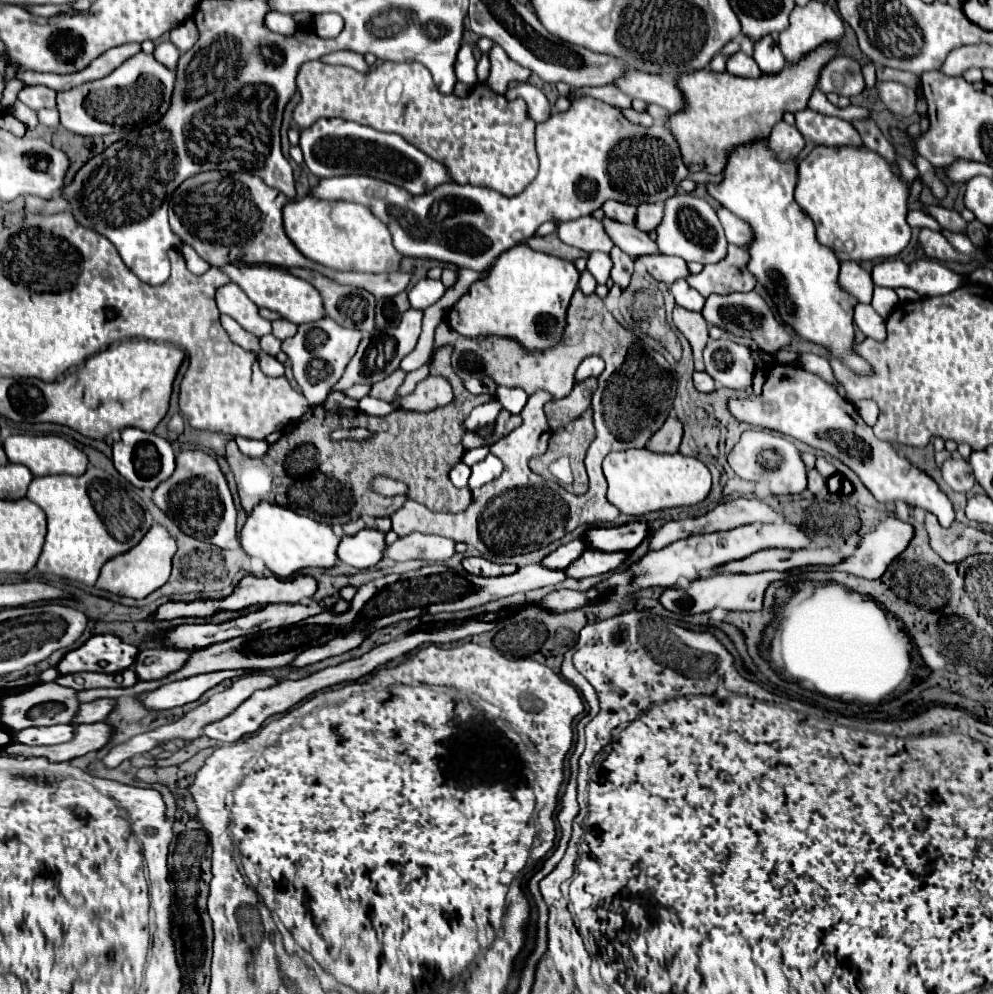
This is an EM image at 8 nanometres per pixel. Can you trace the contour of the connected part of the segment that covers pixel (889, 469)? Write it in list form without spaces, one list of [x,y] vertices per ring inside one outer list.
[[[774,364],[766,374],[762,394],[748,398],[730,398],[728,410],[740,422],[776,430],[838,458],[858,474],[862,484],[878,502],[902,500],[910,506],[924,508],[938,518],[942,528],[950,528],[956,520],[954,506],[940,490],[940,486],[928,474],[922,474],[922,470],[902,458],[892,448],[892,444],[878,440],[872,428],[860,418],[854,404],[844,400],[836,392],[836,386],[822,380],[818,374],[806,372],[800,366]]]

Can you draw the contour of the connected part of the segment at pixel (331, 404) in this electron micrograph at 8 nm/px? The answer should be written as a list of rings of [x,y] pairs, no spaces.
[[[334,392],[326,398],[326,402],[322,404],[328,412],[336,412],[336,410],[358,410],[358,400],[344,396],[344,392]]]

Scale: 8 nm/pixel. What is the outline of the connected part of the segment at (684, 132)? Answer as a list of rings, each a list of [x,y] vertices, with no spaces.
[[[818,50],[818,54],[810,54],[810,58],[806,58],[802,66],[794,66],[794,70],[790,70],[790,66],[784,66],[784,70],[776,76],[764,74],[756,80],[734,78],[724,72],[716,74],[712,70],[680,74],[676,78],[676,86],[682,92],[686,106],[680,112],[672,114],[670,120],[666,120],[666,128],[678,142],[682,160],[688,170],[720,174],[726,164],[730,146],[734,148],[738,144],[768,138],[772,126],[782,120],[784,112],[798,112],[806,108],[806,102],[816,88],[822,66],[834,54],[836,50]]]

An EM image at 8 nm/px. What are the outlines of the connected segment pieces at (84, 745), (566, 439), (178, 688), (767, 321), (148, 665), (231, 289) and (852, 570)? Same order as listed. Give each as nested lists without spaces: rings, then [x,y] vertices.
[[[106,722],[78,724],[74,730],[74,738],[70,742],[56,744],[56,746],[26,746],[18,742],[10,742],[6,748],[10,754],[18,754],[20,758],[46,756],[50,762],[64,762],[64,760],[84,756],[92,750],[100,750],[110,742],[112,734],[114,734],[114,726]]]
[[[588,408],[572,424],[564,426],[562,430],[556,430],[551,435],[548,450],[542,456],[532,458],[530,468],[536,474],[548,478],[550,476],[548,474],[548,464],[566,456],[566,458],[570,458],[572,472],[574,472],[574,482],[568,484],[566,490],[572,492],[572,494],[584,494],[588,490],[588,476],[586,476],[586,470],[584,470],[584,456],[586,456],[586,450],[588,450],[592,440],[594,440],[594,424],[592,424],[592,410]]]
[[[220,670],[220,672],[208,672],[208,674],[198,674],[186,680],[178,680],[178,682],[170,682],[160,686],[158,690],[152,690],[148,694],[142,696],[142,702],[150,708],[150,710],[170,710],[176,706],[184,706],[188,702],[198,700],[206,690],[210,690],[212,686],[220,684],[226,678],[238,678],[242,674],[248,674],[252,670]]]
[[[734,292],[734,294],[710,294],[706,298],[706,304],[702,308],[702,318],[710,324],[710,326],[718,326],[722,330],[730,330],[736,336],[744,336],[754,340],[758,346],[762,346],[762,350],[766,350],[768,354],[774,354],[776,350],[780,350],[782,346],[790,344],[790,334],[786,330],[786,326],[778,324],[776,318],[772,316],[772,310],[768,308],[768,304],[756,294],[756,292]]]
[[[156,646],[150,650],[140,650],[134,662],[134,670],[140,680],[160,680],[166,674],[180,670],[194,650],[182,650],[174,646]]]
[[[228,282],[226,286],[220,286],[216,290],[216,304],[222,314],[232,316],[246,332],[252,332],[258,338],[270,334],[270,322],[260,318],[254,302],[250,302],[250,298],[236,284]]]
[[[886,518],[878,524],[878,528],[874,532],[868,532],[862,536],[856,552],[848,558],[844,558],[840,564],[834,564],[834,566],[812,566],[810,570],[838,570],[838,572],[848,572],[848,574],[854,574],[854,576],[860,576],[860,578],[868,578],[868,580],[876,580],[884,574],[886,566],[902,552],[906,550],[910,538],[912,538],[912,526],[898,520],[898,518]]]

